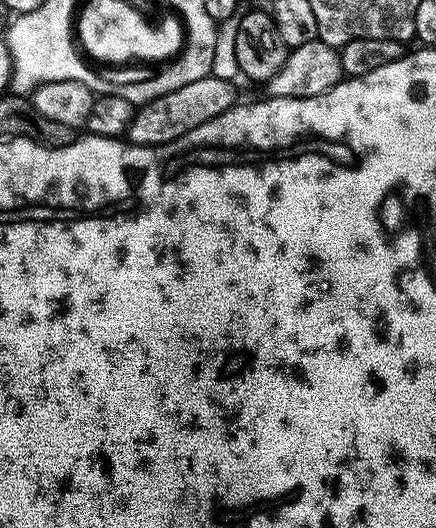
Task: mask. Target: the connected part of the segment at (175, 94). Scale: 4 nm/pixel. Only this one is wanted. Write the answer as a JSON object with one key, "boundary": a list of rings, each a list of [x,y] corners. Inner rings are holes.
{"boundary":[[[209,74],[198,78],[198,82],[190,82],[187,86],[178,86],[178,90],[154,98],[149,104],[139,105],[133,111],[132,118],[128,122],[126,129],[128,143],[153,148],[159,144],[169,144],[182,138],[190,130],[218,118],[234,107],[238,97],[232,87],[234,87],[233,81],[223,80]]]}

